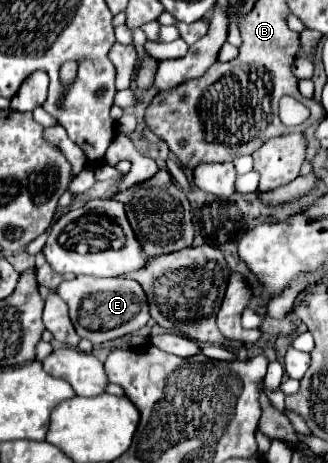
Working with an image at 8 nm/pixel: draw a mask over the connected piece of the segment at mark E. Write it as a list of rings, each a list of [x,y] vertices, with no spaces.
[[[77,276],[75,280],[61,282],[57,288],[61,300],[69,306],[71,322],[81,338],[93,344],[103,344],[127,334],[139,332],[149,320],[149,304],[143,288],[135,280],[123,278],[93,278]]]

